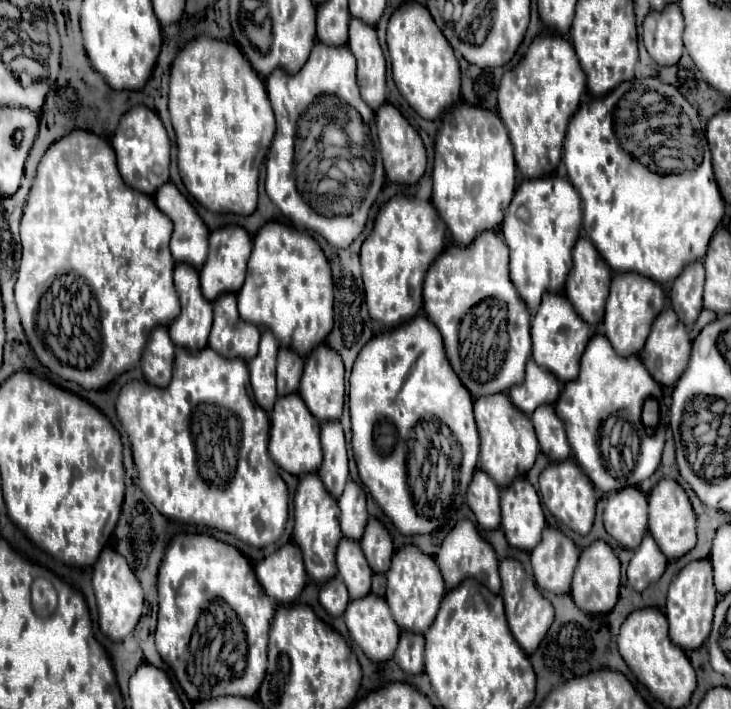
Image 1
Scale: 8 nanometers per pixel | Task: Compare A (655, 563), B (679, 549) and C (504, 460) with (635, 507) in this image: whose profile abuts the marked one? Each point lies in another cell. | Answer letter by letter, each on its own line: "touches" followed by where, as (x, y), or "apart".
A: touches (641, 540)
B: touches (647, 513)
C: apart

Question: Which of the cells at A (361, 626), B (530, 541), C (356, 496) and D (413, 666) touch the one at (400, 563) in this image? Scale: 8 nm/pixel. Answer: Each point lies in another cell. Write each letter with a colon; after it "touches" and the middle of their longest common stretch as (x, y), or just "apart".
A: touches (391, 614)
B: apart
C: apart
D: touches (412, 632)

